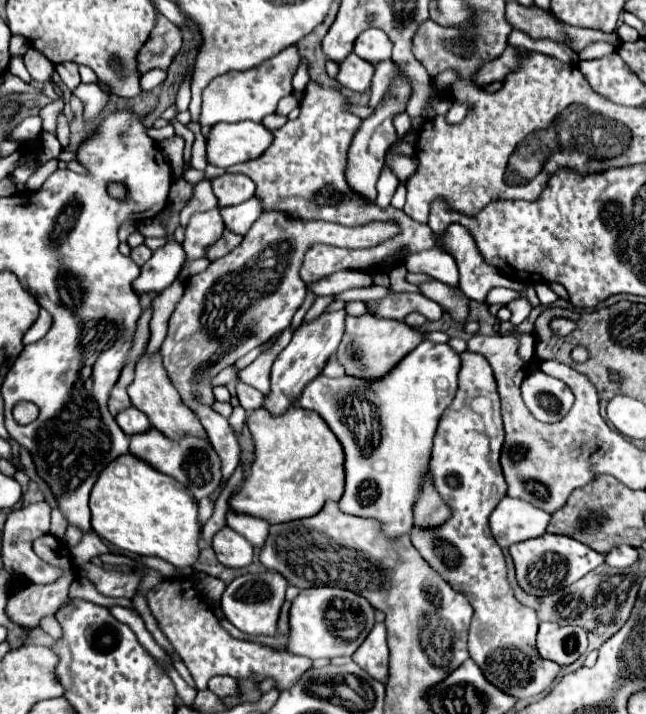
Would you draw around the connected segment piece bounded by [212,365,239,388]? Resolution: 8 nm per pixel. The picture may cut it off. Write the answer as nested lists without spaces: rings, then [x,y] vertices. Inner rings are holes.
[[[231,365],[222,370],[216,377],[212,379],[213,388],[220,385],[226,385],[238,378],[239,372]]]

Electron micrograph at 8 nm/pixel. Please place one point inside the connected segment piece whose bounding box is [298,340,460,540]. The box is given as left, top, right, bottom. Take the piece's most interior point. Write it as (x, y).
(387, 432)

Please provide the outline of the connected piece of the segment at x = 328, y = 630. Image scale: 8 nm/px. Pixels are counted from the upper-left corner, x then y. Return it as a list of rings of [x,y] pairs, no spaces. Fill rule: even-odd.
[[[308,588],[294,598],[288,624],[288,652],[310,660],[352,656],[374,626],[374,610],[366,598],[350,590]]]

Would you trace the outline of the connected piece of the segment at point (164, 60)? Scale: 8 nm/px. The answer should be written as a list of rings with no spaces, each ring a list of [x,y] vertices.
[[[158,12],[156,26],[154,26],[148,42],[142,46],[142,50],[138,54],[140,72],[144,74],[144,72],[148,72],[152,68],[166,70],[180,48],[182,48],[182,32],[180,32],[180,28]]]

